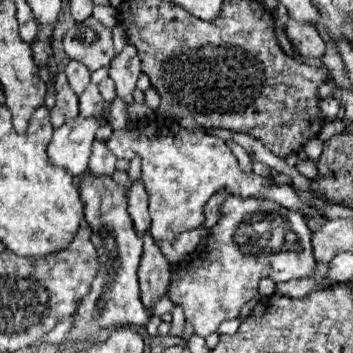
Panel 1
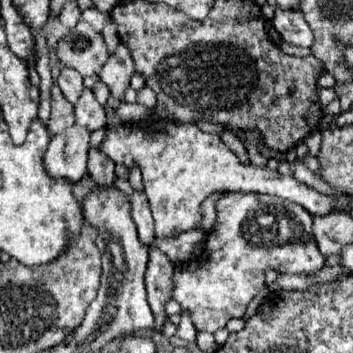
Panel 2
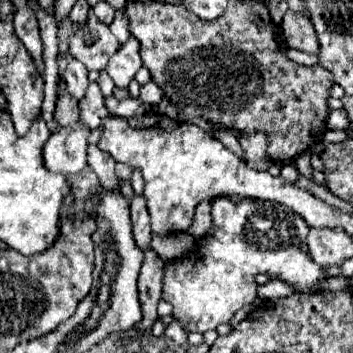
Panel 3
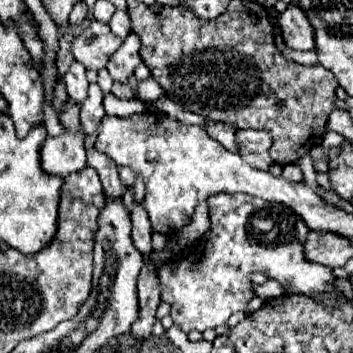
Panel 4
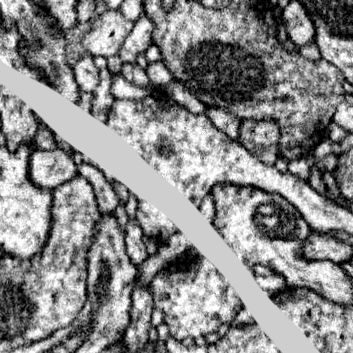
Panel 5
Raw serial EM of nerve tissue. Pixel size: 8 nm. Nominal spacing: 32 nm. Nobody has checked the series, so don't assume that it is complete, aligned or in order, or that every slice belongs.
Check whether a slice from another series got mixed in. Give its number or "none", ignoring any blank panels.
none

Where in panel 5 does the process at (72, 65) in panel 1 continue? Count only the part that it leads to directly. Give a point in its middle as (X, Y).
(88, 75)

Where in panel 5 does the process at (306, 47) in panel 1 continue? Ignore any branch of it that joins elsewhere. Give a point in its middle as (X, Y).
(300, 28)

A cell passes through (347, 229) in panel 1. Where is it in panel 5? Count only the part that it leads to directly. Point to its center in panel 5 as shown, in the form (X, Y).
(321, 246)

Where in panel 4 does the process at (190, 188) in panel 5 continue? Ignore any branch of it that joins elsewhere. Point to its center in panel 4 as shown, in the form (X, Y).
(181, 165)

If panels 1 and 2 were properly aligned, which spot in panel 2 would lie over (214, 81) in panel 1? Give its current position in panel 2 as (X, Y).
(208, 79)

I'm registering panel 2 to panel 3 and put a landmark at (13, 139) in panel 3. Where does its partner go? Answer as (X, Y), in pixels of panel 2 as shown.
(11, 150)

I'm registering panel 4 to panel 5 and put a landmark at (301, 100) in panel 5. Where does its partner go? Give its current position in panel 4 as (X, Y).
(295, 107)

